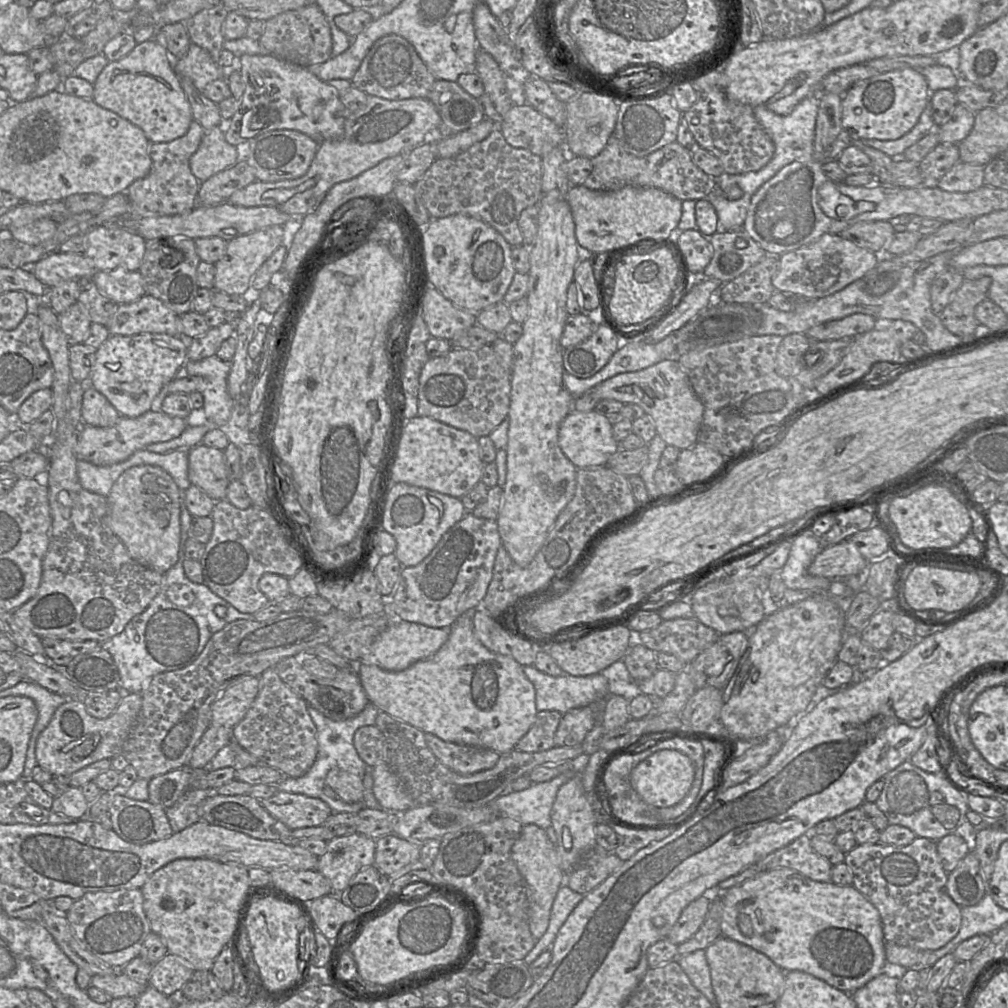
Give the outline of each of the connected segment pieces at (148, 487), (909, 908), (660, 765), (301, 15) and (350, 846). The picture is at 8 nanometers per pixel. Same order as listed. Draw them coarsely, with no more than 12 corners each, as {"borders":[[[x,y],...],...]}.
{"borders":[[[163,468],[124,471],[108,526],[160,574],[178,561],[182,495]],[[937,841],[860,844],[853,886],[886,942],[937,950],[959,932]],[[660,750],[629,782],[647,804],[682,801],[694,780],[691,760]],[[316,3],[265,21],[259,43],[302,67],[332,53]],[[358,833],[327,841],[316,870],[339,895],[373,865],[375,841]]]}

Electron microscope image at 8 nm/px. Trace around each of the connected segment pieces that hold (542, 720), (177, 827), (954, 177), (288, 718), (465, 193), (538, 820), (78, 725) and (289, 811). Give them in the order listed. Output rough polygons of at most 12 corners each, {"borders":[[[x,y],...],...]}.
{"borders":[[[539,711],[515,750],[534,753],[555,746],[562,714]],[[189,789],[166,808],[173,832],[201,820],[200,806],[217,789]],[[959,161],[936,183],[947,192],[984,185],[984,167]],[[275,667],[233,738],[260,763],[301,777],[318,752],[305,699]],[[499,127],[414,184],[432,219],[463,214],[523,245],[542,157]],[[573,770],[492,801],[498,817],[551,826],[558,789]],[[123,692],[105,719],[82,699],[56,709],[37,764],[65,776],[122,753],[142,694]],[[278,790],[260,801],[291,830],[332,814],[321,799]]]}

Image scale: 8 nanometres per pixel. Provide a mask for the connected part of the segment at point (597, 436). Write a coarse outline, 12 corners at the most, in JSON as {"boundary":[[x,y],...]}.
{"boundary":[[572,409],[558,444],[578,468],[605,466],[620,449],[609,418]]}

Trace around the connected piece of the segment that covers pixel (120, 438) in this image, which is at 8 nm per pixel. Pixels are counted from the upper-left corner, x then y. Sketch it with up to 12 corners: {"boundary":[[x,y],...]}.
{"boundary":[[156,407],[111,427],[81,425],[76,457],[97,466],[179,437],[185,418]]}

